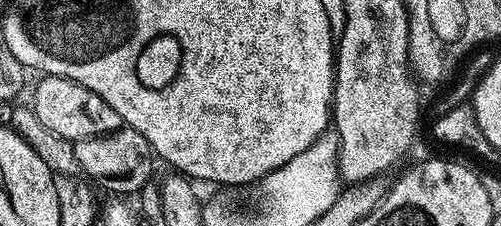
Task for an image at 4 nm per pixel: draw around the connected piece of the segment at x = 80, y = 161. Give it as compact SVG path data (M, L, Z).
M126 127L115 129L112 133L102 133L89 139L74 142L74 164L91 181L96 181L111 195L138 194L152 180L151 172L155 169L157 158L151 148L149 139L141 135L141 131Z

